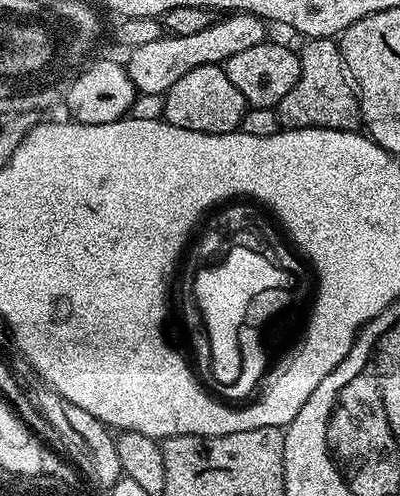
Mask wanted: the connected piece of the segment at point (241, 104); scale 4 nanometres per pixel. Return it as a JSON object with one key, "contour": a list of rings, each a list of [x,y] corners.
{"contour":[[[222,65],[193,68],[193,72],[185,72],[177,84],[173,84],[162,95],[162,117],[177,128],[185,128],[202,134],[234,134],[239,130],[241,120],[248,110],[245,96],[237,92]]]}

